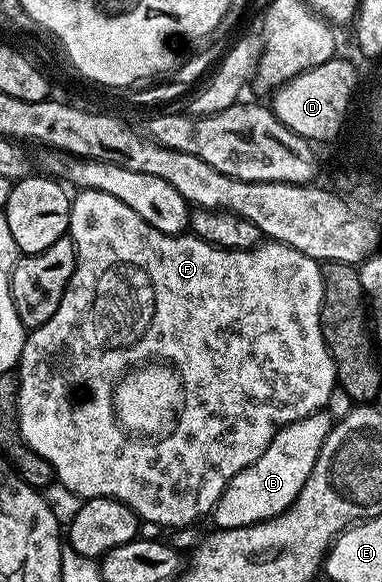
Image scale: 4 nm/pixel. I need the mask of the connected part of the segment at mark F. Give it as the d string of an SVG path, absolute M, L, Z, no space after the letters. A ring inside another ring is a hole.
M79 190L72 197L69 237L75 245L77 260L73 276L65 288L65 296L61 296L57 312L53 312L45 324L28 333L19 357L17 433L22 445L46 460L53 468L55 482L69 488L82 500L115 498L125 503L144 523L191 526L198 518L206 514L208 517L214 511L229 480L233 480L241 468L249 468L249 464L269 448L269 440L273 440L285 424L293 424L293 420L301 420L324 409L329 392L337 389L334 361L322 338L320 263L297 252L297 248L270 240L260 241L258 246L249 250L226 250L190 232L166 234L141 220L141 216L137 216L129 204L121 204L117 196L96 190ZM67 366L91 366L91 370L83 370L83 378L75 374L75 378L71 378L71 386L67 386L67 378L63 378L63 386L59 386L59 370L67 370ZM59 406L63 406L63 426L59 426Z

